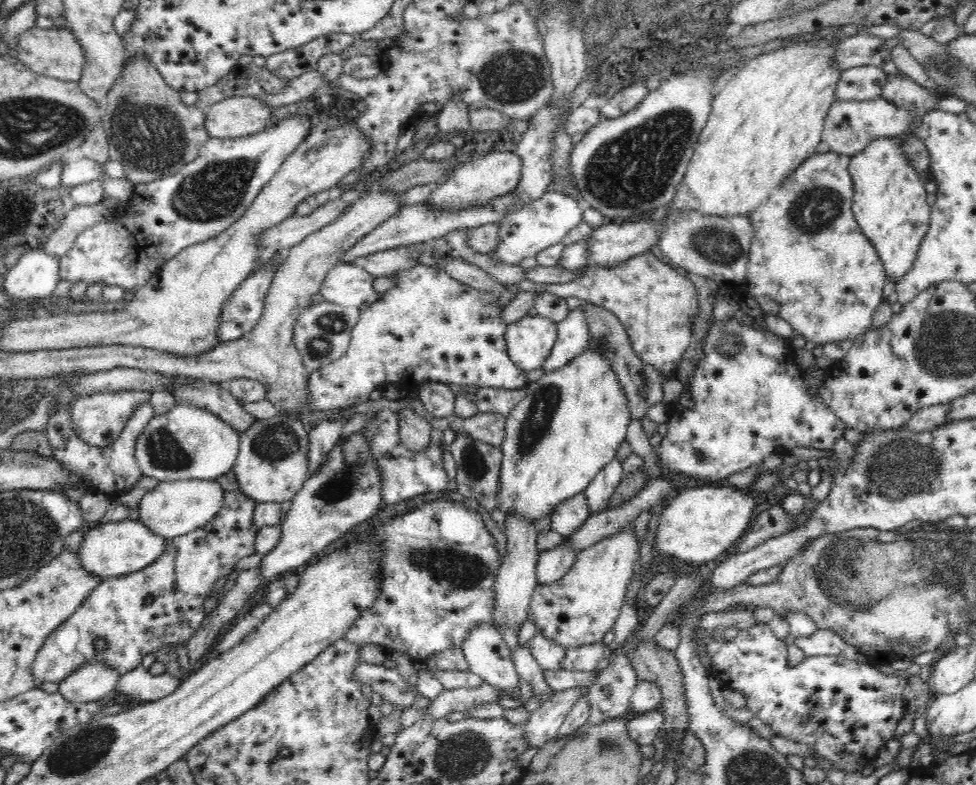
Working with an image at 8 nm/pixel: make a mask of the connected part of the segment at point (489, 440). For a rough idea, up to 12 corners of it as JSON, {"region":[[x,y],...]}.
{"region":[[477,412],[450,423],[456,436],[500,448],[507,418]]}

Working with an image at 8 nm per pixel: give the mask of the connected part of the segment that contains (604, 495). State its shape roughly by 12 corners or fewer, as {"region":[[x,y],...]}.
{"region":[[614,459],[585,491],[591,514],[602,512],[623,476]]}

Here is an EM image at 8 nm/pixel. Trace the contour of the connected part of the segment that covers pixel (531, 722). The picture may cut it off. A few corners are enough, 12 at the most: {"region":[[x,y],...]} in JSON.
{"region":[[588,687],[554,691],[524,725],[528,748],[557,738]]}

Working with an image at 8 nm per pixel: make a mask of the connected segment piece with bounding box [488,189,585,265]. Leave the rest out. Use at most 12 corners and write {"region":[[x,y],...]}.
{"region":[[547,190],[499,223],[488,255],[518,265],[582,222],[584,206]]}

